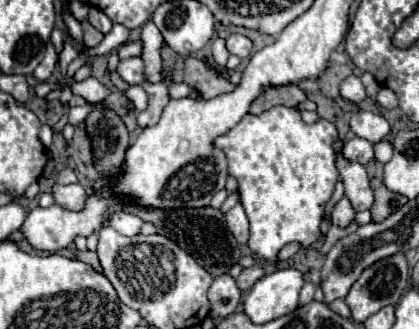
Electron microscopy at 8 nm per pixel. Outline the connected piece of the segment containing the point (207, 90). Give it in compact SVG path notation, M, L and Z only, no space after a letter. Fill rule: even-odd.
M191 57L185 61L185 83L191 87L199 87L205 99L211 99L235 89L235 85L223 79L215 69L209 69L203 61L191 59Z

